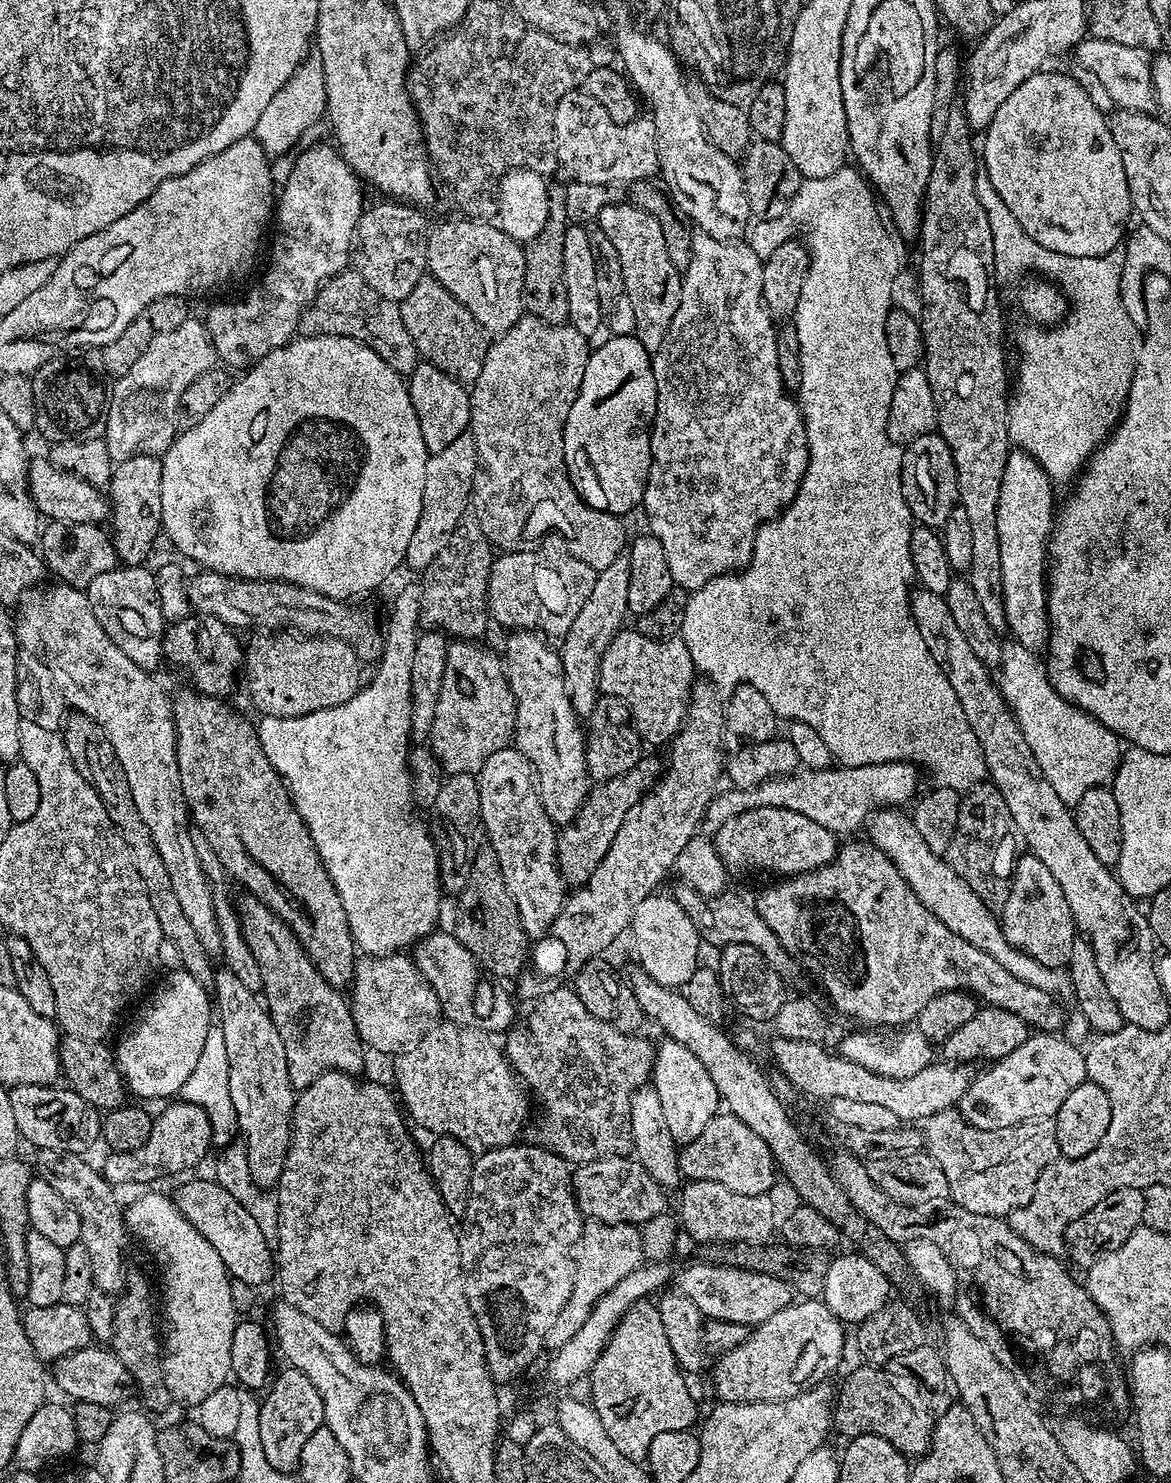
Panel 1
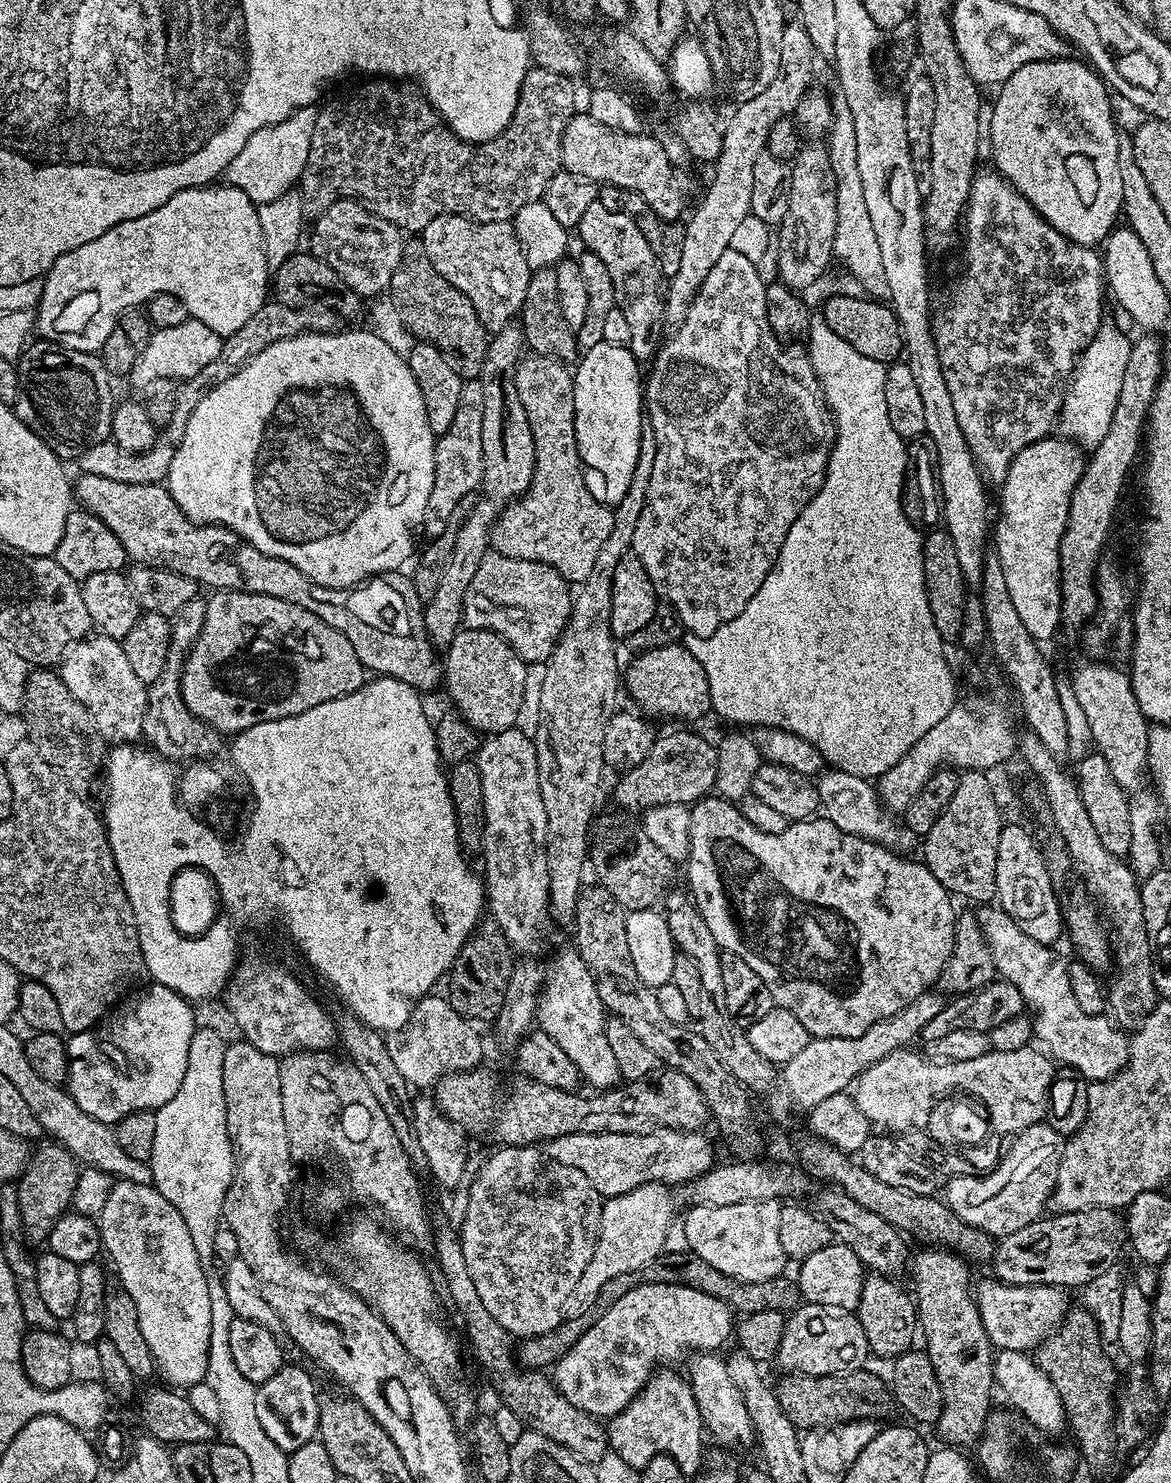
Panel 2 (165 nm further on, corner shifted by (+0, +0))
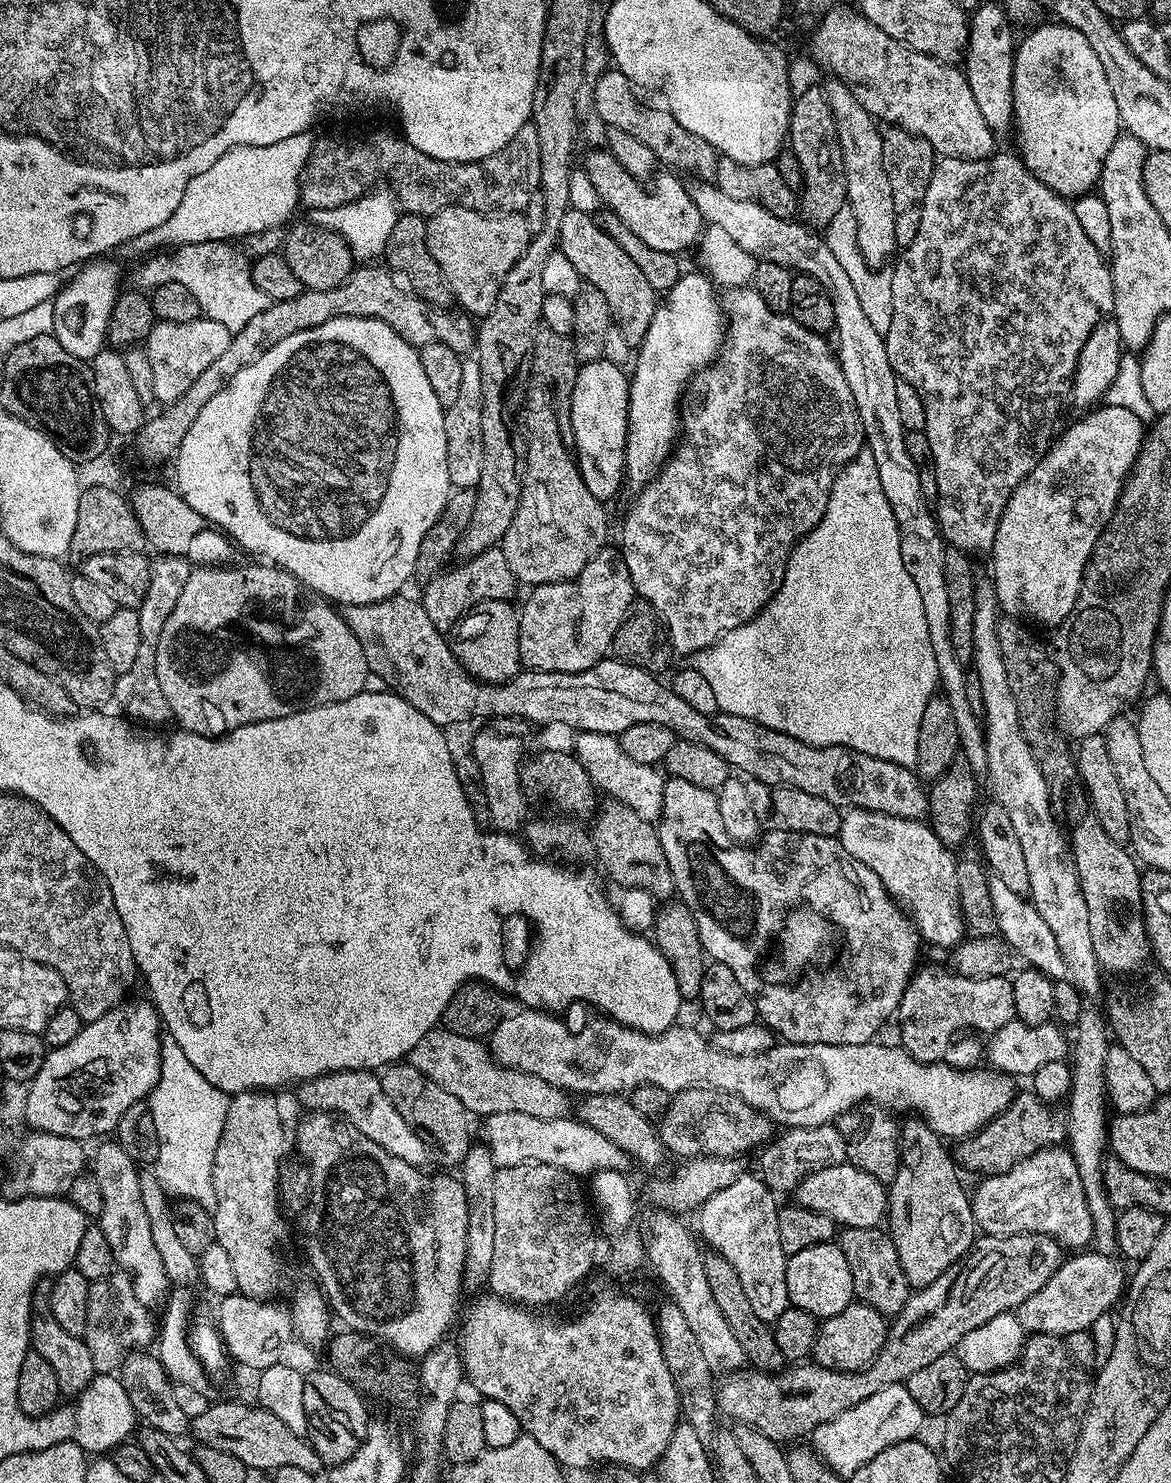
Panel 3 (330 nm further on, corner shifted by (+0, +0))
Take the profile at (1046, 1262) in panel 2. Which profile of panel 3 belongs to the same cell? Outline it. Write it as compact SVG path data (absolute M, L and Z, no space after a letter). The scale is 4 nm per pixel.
M1018 1234L1017 1236L981 1235L972 1245L972 1251L960 1261L950 1266L946 1274L942 1274L930 1286L913 1291L908 1297L906 1306L891 1321L888 1336L884 1339L882 1350L870 1363L858 1372L839 1372L824 1368L815 1362L806 1362L787 1367L779 1372L762 1372L759 1370L733 1370L719 1381L715 1389L716 1407L724 1412L740 1426L757 1428L766 1438L777 1442L796 1440L799 1436L811 1437L812 1431L822 1422L829 1421L852 1405L864 1401L878 1390L888 1385L905 1383L914 1374L914 1370L922 1370L934 1358L951 1353L961 1336L970 1330L982 1326L1003 1312L1012 1312L1019 1308L1026 1298L1033 1296L1060 1269L1066 1259L1066 1252L1052 1237L1046 1234Z

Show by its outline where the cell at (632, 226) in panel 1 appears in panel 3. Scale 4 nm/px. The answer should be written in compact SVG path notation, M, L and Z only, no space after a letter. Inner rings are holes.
M569 207L568 213L562 218L558 248L566 258L570 258L570 262L574 262L581 281L602 290L602 298L606 298L606 302L610 306L612 323L618 332L624 335L625 342L632 344L631 346L639 346L642 338L646 336L646 330L650 328L650 322L654 318L658 303L658 294L654 290L654 286L650 286L650 282L646 282L642 270L638 270L638 266L634 266L634 262L622 259L612 236L606 234L606 230L598 230L593 213L583 212L574 207ZM603 252L608 252L604 256L604 260L608 264L600 261L600 255Z

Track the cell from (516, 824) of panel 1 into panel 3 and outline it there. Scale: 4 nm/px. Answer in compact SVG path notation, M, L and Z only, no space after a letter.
M487 728L473 738L472 748L470 748L470 754L478 762L482 772L487 805L490 806L491 827L509 834L519 831L528 818L526 796L522 790L524 787L521 777L521 768L524 763L522 745L524 744L521 739L506 737Z

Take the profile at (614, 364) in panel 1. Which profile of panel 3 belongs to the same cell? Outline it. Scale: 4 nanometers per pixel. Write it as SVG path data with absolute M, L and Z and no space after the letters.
M611 358L595 360L589 364L580 365L580 373L574 382L572 395L572 436L576 439L574 452L580 465L580 477L586 482L586 490L594 494L601 502L608 499L625 483L624 455L626 454L626 438L628 437L628 381L629 373L624 372Z

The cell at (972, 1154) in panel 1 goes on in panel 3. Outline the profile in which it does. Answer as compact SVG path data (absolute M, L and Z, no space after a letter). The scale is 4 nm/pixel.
M1053 1146L1035 1152L1030 1158L1019 1160L1009 1172L997 1176L986 1176L979 1181L976 1192L971 1193L972 1213L977 1229L986 1236L1017 1236L1033 1232L1052 1237L1057 1244L1068 1250L1084 1250L1092 1244L1092 1219L1090 1206L1078 1174L1071 1151L1064 1146Z

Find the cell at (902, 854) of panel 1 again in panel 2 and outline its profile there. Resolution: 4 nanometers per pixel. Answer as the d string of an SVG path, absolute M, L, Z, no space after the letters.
M998 906L977 907L975 914L994 958L997 973L1018 986L1018 994L1022 994L1027 1011L1034 1017L1035 1039L1041 1040L1045 1044L1043 1047L1057 1061L1060 1059L1065 1064L1065 1069L1083 1076L1085 1081L1109 1080L1111 1076L1118 1075L1128 1061L1129 1037L1107 1015L1091 1016L1086 1014L1086 1010L1082 1010L1082 1006L1078 1006L1074 990L1070 987L1068 964L1060 961L1059 954L1055 952L1057 949L1042 942L1034 942L1034 938L1027 936L1023 930L1018 930L1018 922L1014 922L1014 918L1010 918L1010 914L1006 914Z

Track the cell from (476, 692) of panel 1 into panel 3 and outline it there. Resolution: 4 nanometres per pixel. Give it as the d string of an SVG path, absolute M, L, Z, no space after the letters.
M487 600L476 604L456 623L450 633L452 652L461 666L485 684L505 684L522 670L520 663L520 618L508 600Z

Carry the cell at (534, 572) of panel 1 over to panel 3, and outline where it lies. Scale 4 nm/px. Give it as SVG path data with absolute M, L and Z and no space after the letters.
M499 547L488 548L482 554L465 559L457 568L441 570L423 585L422 603L430 622L438 631L451 633L453 626L476 604L487 600L508 600L518 589L518 581L510 566L506 566L503 551Z

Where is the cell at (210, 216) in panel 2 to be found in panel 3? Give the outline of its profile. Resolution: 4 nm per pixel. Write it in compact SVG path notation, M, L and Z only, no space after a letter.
M96 258L85 263L76 274L69 284L67 281L61 287L52 300L54 324L51 335L56 337L56 341L71 356L88 362L105 347L112 307L122 291L120 268L112 258Z

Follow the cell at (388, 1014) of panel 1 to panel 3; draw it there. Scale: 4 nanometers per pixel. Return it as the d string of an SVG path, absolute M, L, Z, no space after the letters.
M437 1026L427 1032L414 1046L414 1050L408 1053L407 1063L422 1070L430 1082L438 1082L442 1090L454 1094L462 1106L470 1114L476 1112L480 1118L487 1118L499 1112L510 1114L531 1114L534 1118L550 1118L562 1120L569 1115L569 1093L563 1088L556 1088L550 1082L542 1082L534 1074L517 1072L514 1068L501 1068L492 1059L487 1047L479 1039L462 1034L454 1034L450 1029Z

